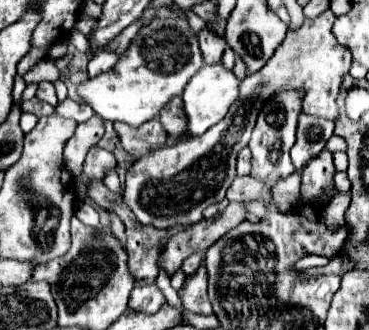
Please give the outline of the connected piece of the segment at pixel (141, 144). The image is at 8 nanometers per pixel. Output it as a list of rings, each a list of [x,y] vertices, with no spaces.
[[[158,119],[146,121],[146,125],[130,127],[122,123],[114,123],[114,129],[120,137],[120,143],[130,153],[146,153],[150,145],[162,145],[162,141],[168,137],[168,133],[162,129],[162,123]]]

